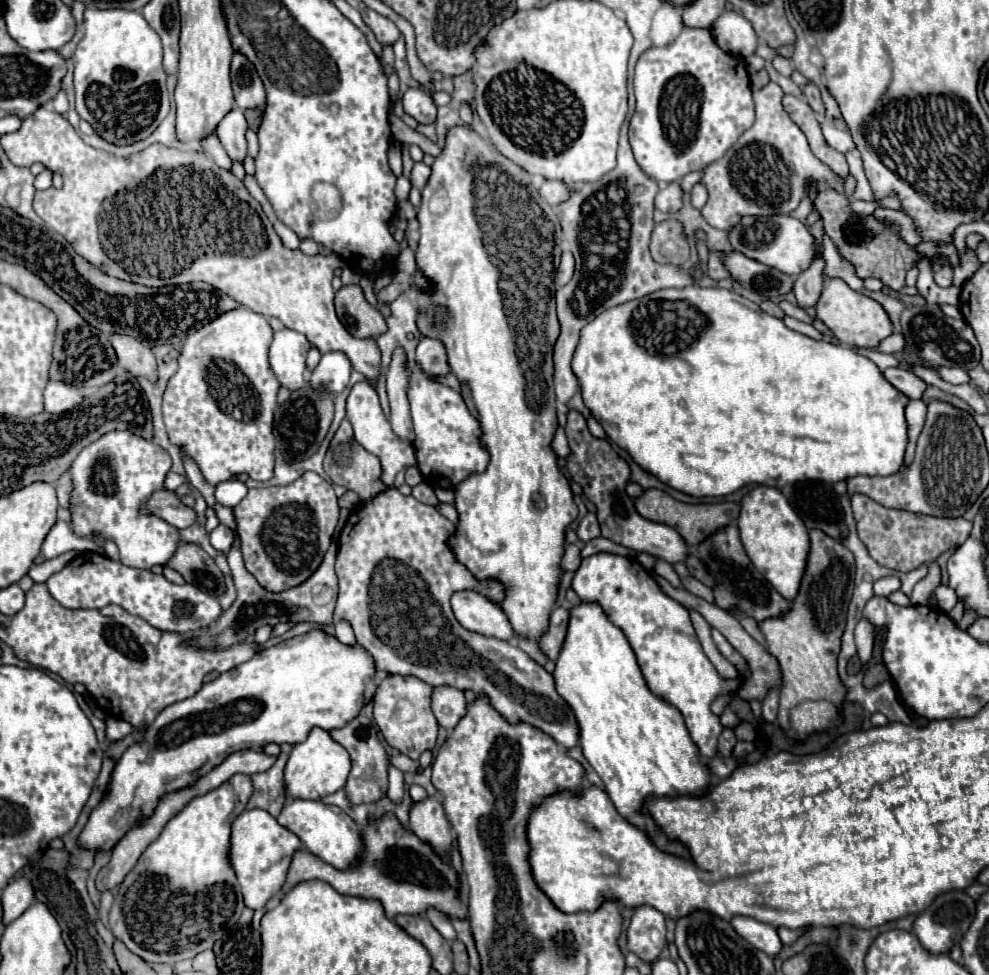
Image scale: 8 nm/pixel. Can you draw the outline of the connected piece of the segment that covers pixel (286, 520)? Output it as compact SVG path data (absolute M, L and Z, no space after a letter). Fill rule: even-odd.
M307 471L297 481L285 487L267 487L267 489L249 489L247 497L233 507L237 521L237 535L241 537L241 553L245 569L259 581L259 585L271 593L293 589L305 583L321 565L323 555L327 553L335 527L339 523L339 505L333 485L321 475Z

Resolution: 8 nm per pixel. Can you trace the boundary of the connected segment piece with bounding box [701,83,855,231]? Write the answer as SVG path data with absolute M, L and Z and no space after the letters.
M767 83L753 93L757 119L739 141L717 161L703 169L701 183L709 191L709 199L701 209L711 227L731 229L745 215L787 215L807 195L805 183L809 179L827 183L845 195L855 189L855 179L849 175L841 181L825 163L821 163L809 149L803 131L791 121L781 105L783 89L777 83Z

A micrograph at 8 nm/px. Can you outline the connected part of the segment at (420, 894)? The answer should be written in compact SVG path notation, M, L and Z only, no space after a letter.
M385 813L379 819L369 819L361 833L361 843L363 847L359 857L345 871L331 867L307 849L297 849L291 859L287 881L281 891L287 893L293 885L301 881L321 879L329 883L333 889L337 889L341 895L381 901L389 919L393 919L399 913L423 915L431 907L441 911L449 919L467 917L467 901L463 895L463 881L459 873L451 867L451 863L443 861L429 843L421 841L413 831L405 829L395 813Z

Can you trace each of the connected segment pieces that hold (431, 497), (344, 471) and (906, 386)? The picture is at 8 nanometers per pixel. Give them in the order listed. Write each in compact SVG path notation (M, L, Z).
M419 483L417 487L413 487L413 497L417 499L417 501L421 501L421 503L425 503L425 505L433 505L433 507L437 507L441 501L435 497L435 493L433 493L433 489L427 485L427 483Z
M343 419L341 427L337 429L331 445L329 445L329 451L325 455L325 473L331 477L331 481L335 485L341 485L349 491L355 491L359 495L359 501L365 503L365 501L371 501L373 497L377 497L377 493L383 493L387 489L387 485L381 481L381 461L367 453L355 439L353 439L353 433L351 433L351 423L347 419Z
M899 367L885 369L883 375L885 375L885 379L893 387L897 387L901 393L905 393L911 399L921 399L923 393L925 393L925 389L927 389L927 383L923 379L919 379L915 373L905 371L905 369L899 369Z

